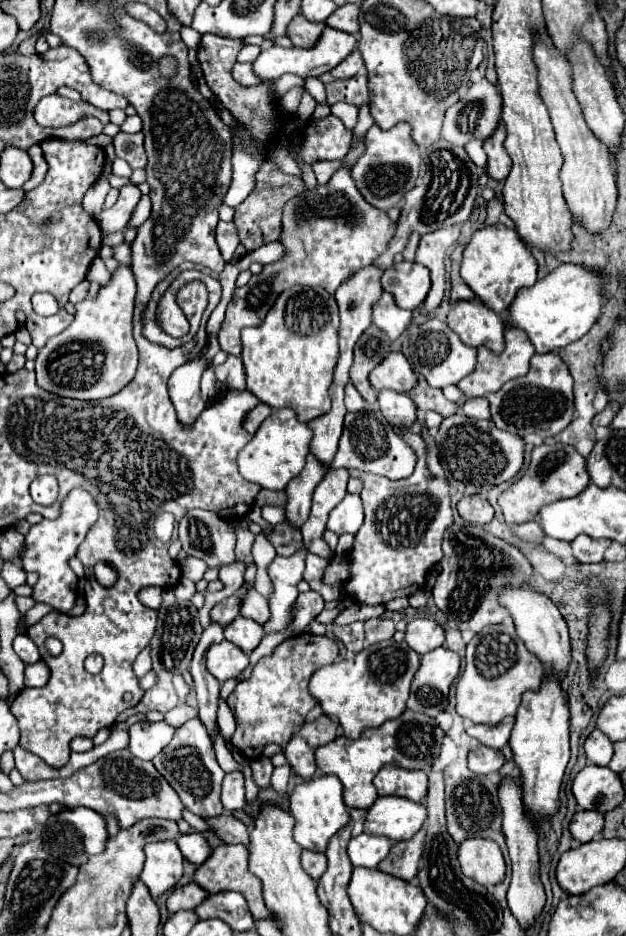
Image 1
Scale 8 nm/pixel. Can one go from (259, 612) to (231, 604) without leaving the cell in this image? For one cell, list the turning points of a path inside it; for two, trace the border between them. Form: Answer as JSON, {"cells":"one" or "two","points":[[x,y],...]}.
{"cells":"two","points":[[240,616],[239,606],[243,594],[246,594],[247,590],[250,588]]}

